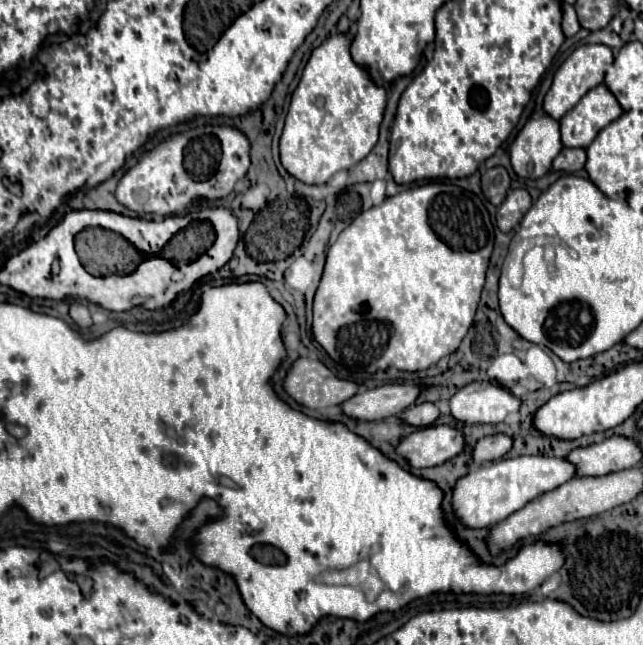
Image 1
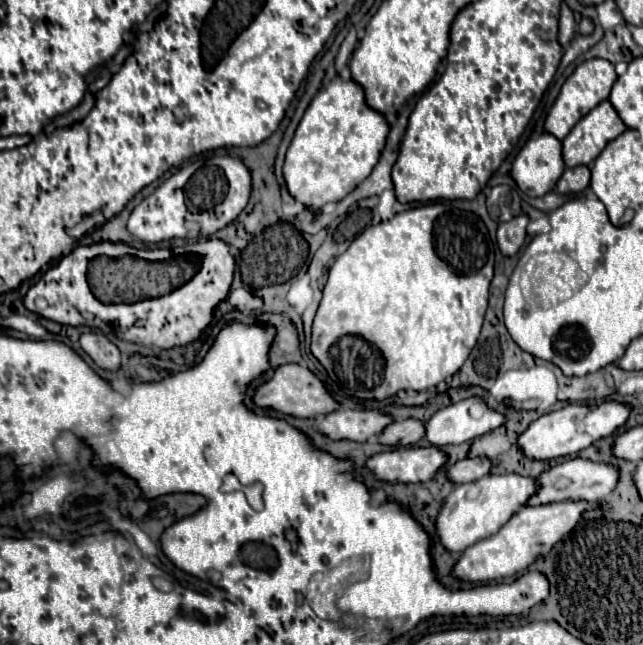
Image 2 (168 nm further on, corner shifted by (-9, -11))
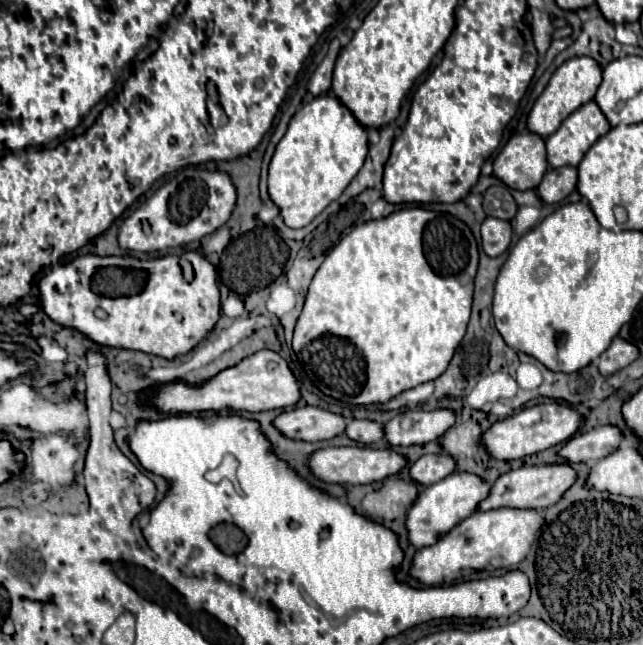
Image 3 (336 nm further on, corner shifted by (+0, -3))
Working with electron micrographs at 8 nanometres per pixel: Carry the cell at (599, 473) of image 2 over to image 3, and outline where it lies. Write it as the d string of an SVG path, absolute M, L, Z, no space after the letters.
M551 464L551 466L523 466L519 470L511 470L507 474L501 474L493 488L489 490L489 496L481 500L477 506L479 512L495 510L495 508L519 508L519 510L545 510L557 500L563 498L565 490L575 482L577 474L569 464Z

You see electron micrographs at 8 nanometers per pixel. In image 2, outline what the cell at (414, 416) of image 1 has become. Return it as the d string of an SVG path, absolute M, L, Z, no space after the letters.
M416 418L392 422L378 438L378 442L388 446L412 446L426 436L426 422Z

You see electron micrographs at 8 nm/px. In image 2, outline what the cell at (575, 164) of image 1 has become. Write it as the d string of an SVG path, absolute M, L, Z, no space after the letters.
M574 166L566 168L562 178L558 180L556 190L562 194L578 194L590 184L590 168L588 166Z

